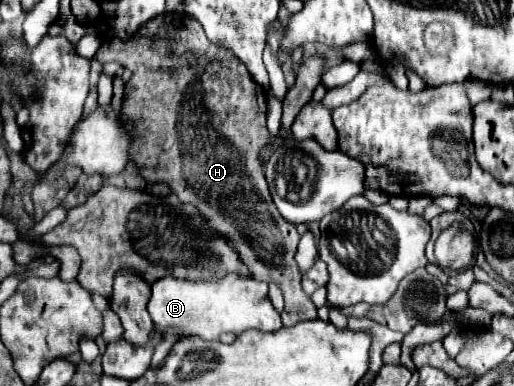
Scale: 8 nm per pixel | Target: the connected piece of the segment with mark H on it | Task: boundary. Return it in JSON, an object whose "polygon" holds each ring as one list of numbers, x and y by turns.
{"polygon":[[167,17,163,29,159,19,151,23,159,23,159,35,153,35,147,27,141,27,129,41,107,39,103,53,99,53,103,55,99,57,101,63,117,61,131,71,131,79,125,83,121,107,125,119,121,119,121,123,127,123,127,129,131,129,131,125,137,125,139,129,137,133,141,139,131,145,135,151,133,163,137,165,139,175,145,181,167,183,171,193,175,193,183,203,195,205,199,213,213,225,213,229,225,237,227,245,239,253,239,259,253,277,261,281,279,281,285,297,285,309,281,313,285,327,317,319,315,305,309,297,305,297,301,289,301,275,295,263,299,245,297,227,277,213,267,181,263,177,261,151,271,139,265,127,267,93,257,93,257,83,241,61,235,61,233,65,229,65,229,61,221,61,221,47,207,41,199,29,189,33,187,23,177,27,171,25]]}

